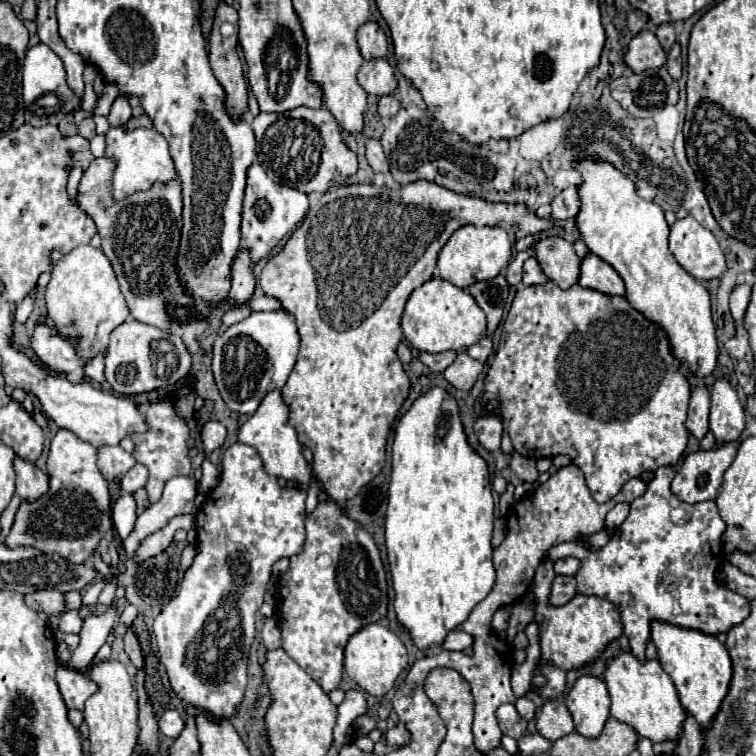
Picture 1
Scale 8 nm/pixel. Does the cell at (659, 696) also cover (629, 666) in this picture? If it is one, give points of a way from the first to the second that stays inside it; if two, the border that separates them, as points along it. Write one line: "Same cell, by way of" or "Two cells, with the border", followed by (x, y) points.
Same cell, by way of (657, 688), (640, 679)

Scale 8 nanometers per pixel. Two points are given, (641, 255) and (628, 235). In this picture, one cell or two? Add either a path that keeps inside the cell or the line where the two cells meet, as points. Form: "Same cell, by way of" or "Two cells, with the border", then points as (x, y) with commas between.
Same cell, by way of (630, 247)

